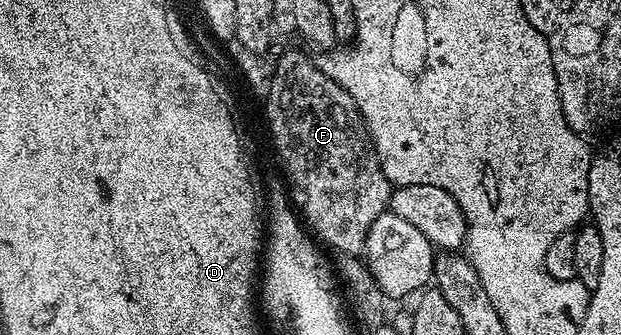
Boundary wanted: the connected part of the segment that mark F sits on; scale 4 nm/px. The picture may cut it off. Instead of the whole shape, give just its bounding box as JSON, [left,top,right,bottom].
[270,50,392,254]

